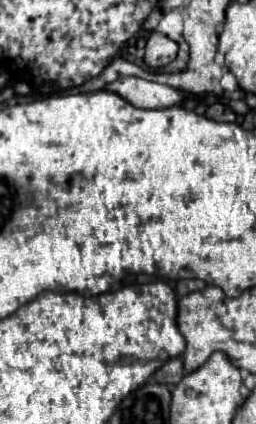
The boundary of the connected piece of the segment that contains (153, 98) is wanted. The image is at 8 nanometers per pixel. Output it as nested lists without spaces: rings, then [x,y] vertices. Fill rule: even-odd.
[[[121,77],[113,83],[109,83],[105,89],[121,95],[125,101],[129,101],[131,105],[141,107],[141,109],[173,107],[173,105],[179,105],[185,97],[185,93],[181,93],[169,85],[153,83],[153,81],[147,81],[141,77]]]

